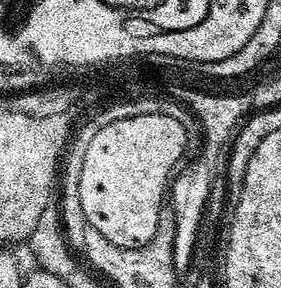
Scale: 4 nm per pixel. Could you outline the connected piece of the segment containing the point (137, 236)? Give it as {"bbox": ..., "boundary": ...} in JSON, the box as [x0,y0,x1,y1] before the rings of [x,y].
{"bbox":[78,113,190,246],"boundary":[[[158,113],[122,118],[94,134],[86,149],[78,183],[88,227],[98,230],[98,234],[114,242],[114,246],[146,246],[146,242],[154,238],[154,230],[158,230],[166,193],[178,165],[185,159],[188,138],[190,132],[181,122]]]}

